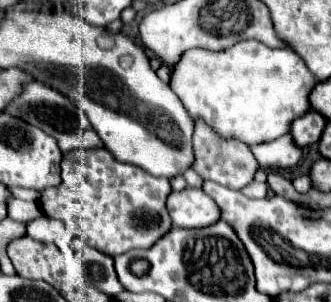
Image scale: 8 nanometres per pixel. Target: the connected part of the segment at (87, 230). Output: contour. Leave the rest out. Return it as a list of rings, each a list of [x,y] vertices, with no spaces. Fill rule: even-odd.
[[[78,148],[72,152],[66,152],[62,158],[62,182],[60,186],[40,190],[38,206],[42,212],[50,218],[62,220],[66,230],[70,230],[74,236],[82,238],[92,248],[108,254],[118,256],[132,248],[148,248],[156,244],[170,228],[172,220],[166,210],[166,198],[170,194],[170,182],[168,178],[156,178],[132,164],[116,162],[112,154],[104,148]]]

